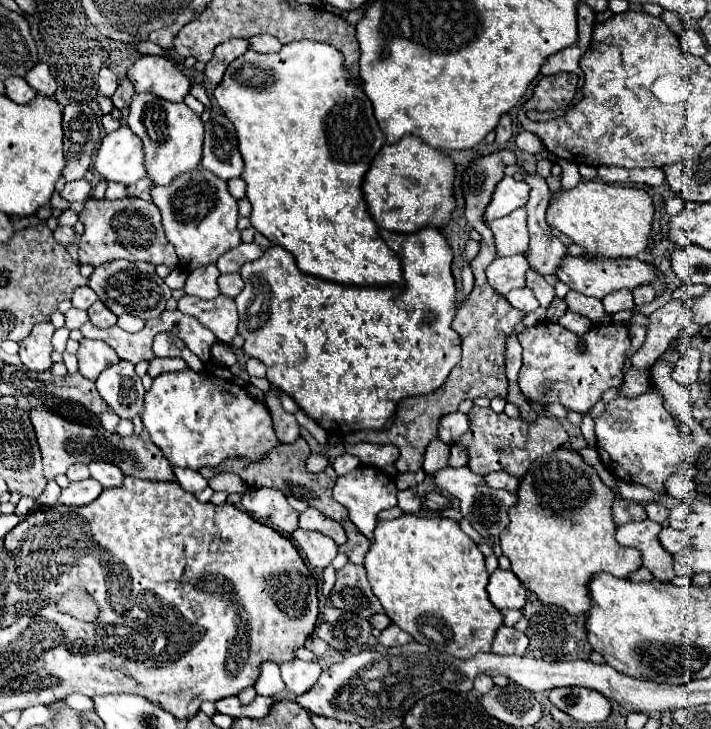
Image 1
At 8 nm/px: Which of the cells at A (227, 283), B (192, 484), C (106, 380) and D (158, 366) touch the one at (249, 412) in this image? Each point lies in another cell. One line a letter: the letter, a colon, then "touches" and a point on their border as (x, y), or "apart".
A: apart
B: touches (185, 467)
C: touches (143, 403)
D: touches (169, 372)

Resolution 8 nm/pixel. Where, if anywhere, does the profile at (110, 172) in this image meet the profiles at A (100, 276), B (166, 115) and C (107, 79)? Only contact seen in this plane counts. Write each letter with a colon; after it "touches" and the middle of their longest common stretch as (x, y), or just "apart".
A: apart
B: touches (141, 147)
C: apart

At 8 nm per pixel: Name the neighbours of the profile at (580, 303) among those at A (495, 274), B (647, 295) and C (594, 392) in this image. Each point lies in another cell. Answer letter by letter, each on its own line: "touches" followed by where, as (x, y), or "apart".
A: apart
B: apart
C: touches (602, 324)

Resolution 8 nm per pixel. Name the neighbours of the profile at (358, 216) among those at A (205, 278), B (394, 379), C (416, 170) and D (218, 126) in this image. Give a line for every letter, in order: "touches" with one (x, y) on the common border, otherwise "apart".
A: apart
B: touches (349, 284)
C: touches (362, 188)
D: touches (236, 138)

